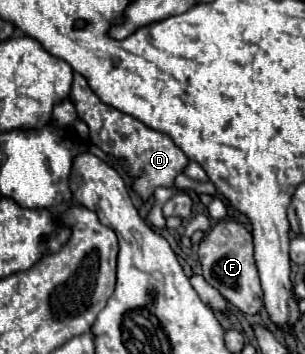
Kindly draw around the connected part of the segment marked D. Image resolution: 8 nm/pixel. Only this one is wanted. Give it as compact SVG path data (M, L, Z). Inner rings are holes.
M75 73L75 81L73 81L73 89L69 95L71 103L77 109L77 117L83 119L89 129L91 129L91 141L109 155L115 155L115 159L121 163L121 167L135 175L135 191L141 195L141 199L151 197L153 189L157 189L159 185L173 185L175 175L183 173L189 159L185 157L185 153L173 143L173 139L165 133L159 133L151 127L147 127L145 123L141 123L139 119L125 115L121 111L117 111L115 107L103 103L93 89L89 87L87 79L81 73Z

